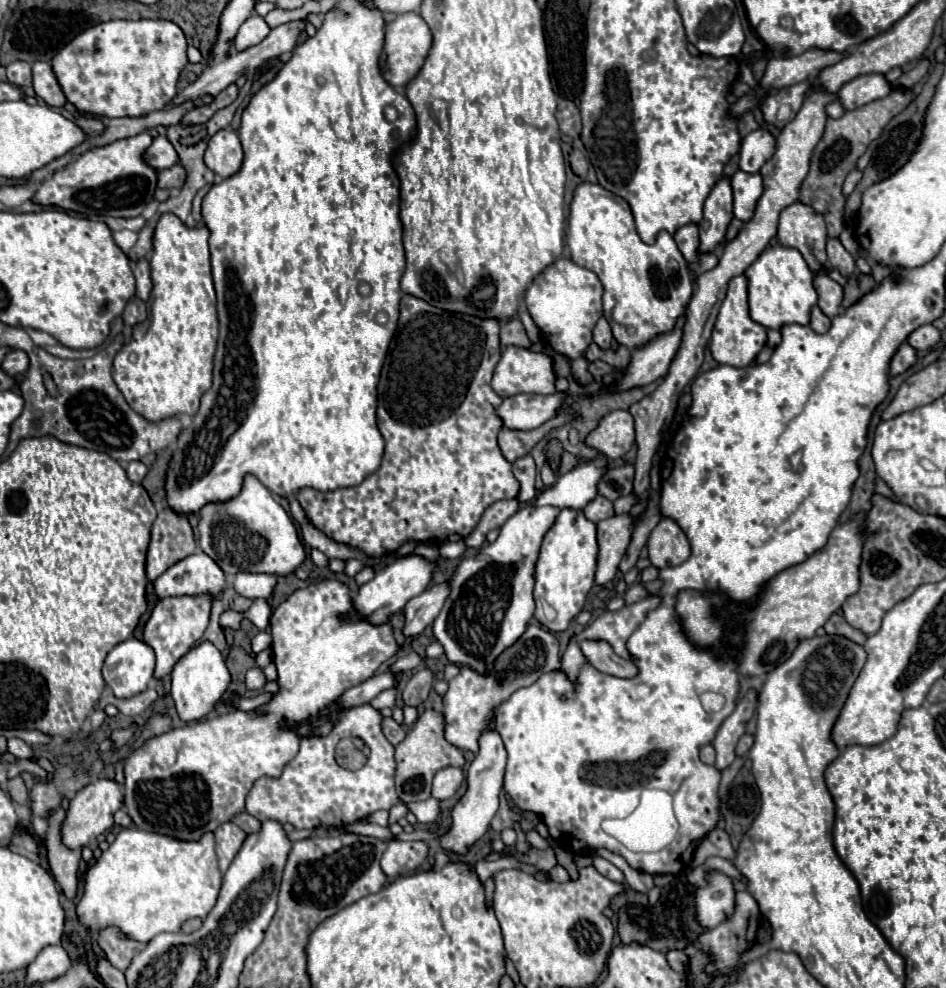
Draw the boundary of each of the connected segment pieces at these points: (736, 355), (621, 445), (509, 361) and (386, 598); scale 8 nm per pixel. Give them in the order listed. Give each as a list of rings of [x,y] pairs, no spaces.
[[[744,274],[732,278],[728,284],[726,298],[718,312],[718,320],[712,330],[712,340],[710,340],[712,358],[718,364],[728,364],[734,368],[748,368],[756,360],[760,350],[764,348],[766,338],[768,338],[766,328],[756,324],[748,314],[748,278]]]
[[[612,410],[598,422],[584,442],[610,460],[622,458],[634,444],[632,414],[626,410]]]
[[[506,346],[494,370],[492,388],[502,398],[522,392],[552,394],[554,392],[552,360],[544,354],[536,354],[526,348]]]
[[[408,554],[404,558],[392,560],[388,566],[384,566],[382,570],[378,570],[376,576],[368,584],[360,586],[358,594],[354,596],[356,610],[360,612],[360,616],[368,618],[372,624],[384,624],[384,622],[388,622],[390,614],[400,612],[404,608],[404,604],[412,596],[418,596],[420,592],[424,592],[430,586],[436,566],[438,566],[436,560],[428,560],[428,558],[420,556],[420,554]]]

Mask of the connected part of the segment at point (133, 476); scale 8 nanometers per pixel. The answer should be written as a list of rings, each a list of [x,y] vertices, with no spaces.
[[[134,460],[134,462],[130,462],[130,464],[126,466],[126,472],[128,472],[128,478],[130,478],[132,482],[140,484],[140,482],[142,482],[142,478],[146,476],[148,468],[146,468],[140,460]]]

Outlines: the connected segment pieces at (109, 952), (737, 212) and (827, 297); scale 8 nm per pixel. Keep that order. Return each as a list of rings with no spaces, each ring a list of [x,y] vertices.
[[[108,926],[100,930],[96,940],[102,952],[106,954],[106,960],[118,970],[128,968],[128,960],[132,960],[132,956],[140,952],[140,942],[126,938],[116,926]]]
[[[736,172],[732,176],[734,190],[734,216],[742,222],[748,222],[754,216],[758,198],[762,196],[762,178],[760,174],[748,176],[746,172]]]
[[[820,272],[820,274],[814,276],[814,288],[818,292],[818,306],[820,306],[820,310],[828,318],[834,318],[836,314],[840,314],[840,304],[842,304],[842,296],[844,296],[842,286]]]

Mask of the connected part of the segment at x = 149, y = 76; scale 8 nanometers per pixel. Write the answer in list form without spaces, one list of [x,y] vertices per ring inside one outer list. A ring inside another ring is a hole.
[[[110,20],[80,32],[50,64],[66,100],[82,114],[146,116],[162,110],[176,96],[178,76],[188,64],[186,38],[168,20]]]

